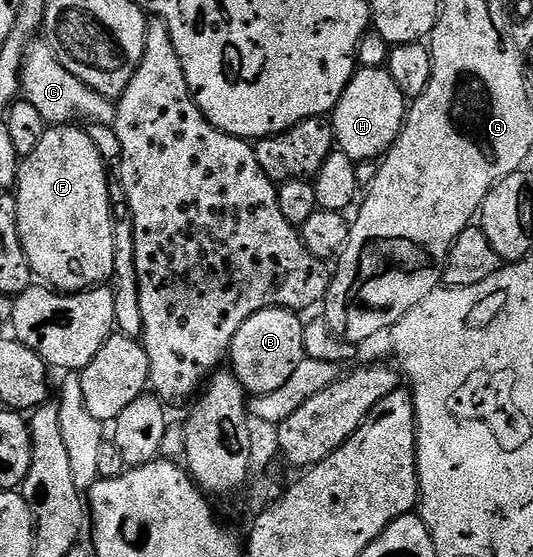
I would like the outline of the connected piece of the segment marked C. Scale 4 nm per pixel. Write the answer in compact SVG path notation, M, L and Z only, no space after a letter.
M30 45L21 69L21 94L24 101L32 104L49 126L64 126L81 120L77 118L86 118L86 123L112 127L113 121L117 118L114 99L104 98L99 92L83 84L83 80L71 76L71 72L67 72L67 68L59 64L52 46L37 45Z

